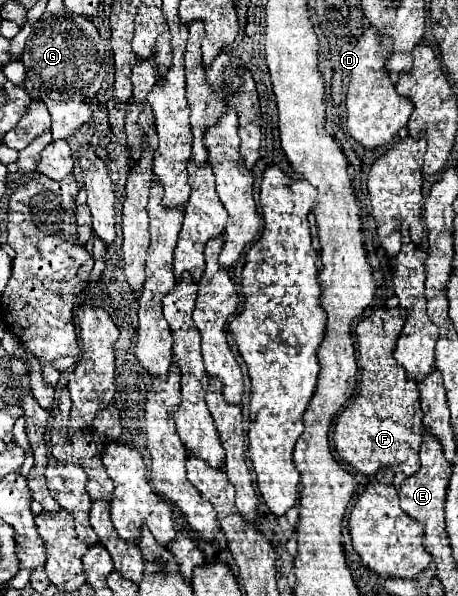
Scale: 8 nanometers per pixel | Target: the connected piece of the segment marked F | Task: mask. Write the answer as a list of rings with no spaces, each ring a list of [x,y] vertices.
[[[394,307],[394,309],[376,309],[370,317],[358,321],[356,325],[356,341],[358,341],[358,367],[360,367],[360,387],[354,399],[344,407],[344,411],[338,415],[334,425],[334,449],[340,453],[340,457],[348,463],[352,463],[360,473],[364,475],[376,475],[378,469],[390,467],[396,475],[396,485],[414,475],[420,469],[418,461],[418,449],[422,441],[422,409],[418,401],[418,385],[416,381],[406,377],[406,371],[396,359],[392,357],[394,345],[398,341],[398,335],[402,331],[402,325],[406,321],[406,309]]]

